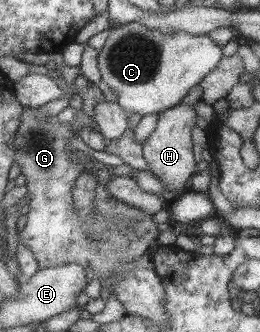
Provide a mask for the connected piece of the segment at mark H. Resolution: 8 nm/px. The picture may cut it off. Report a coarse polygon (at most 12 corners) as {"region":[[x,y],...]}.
{"region":[[193,105],[161,111],[142,142],[149,172],[177,198],[195,172]]}

